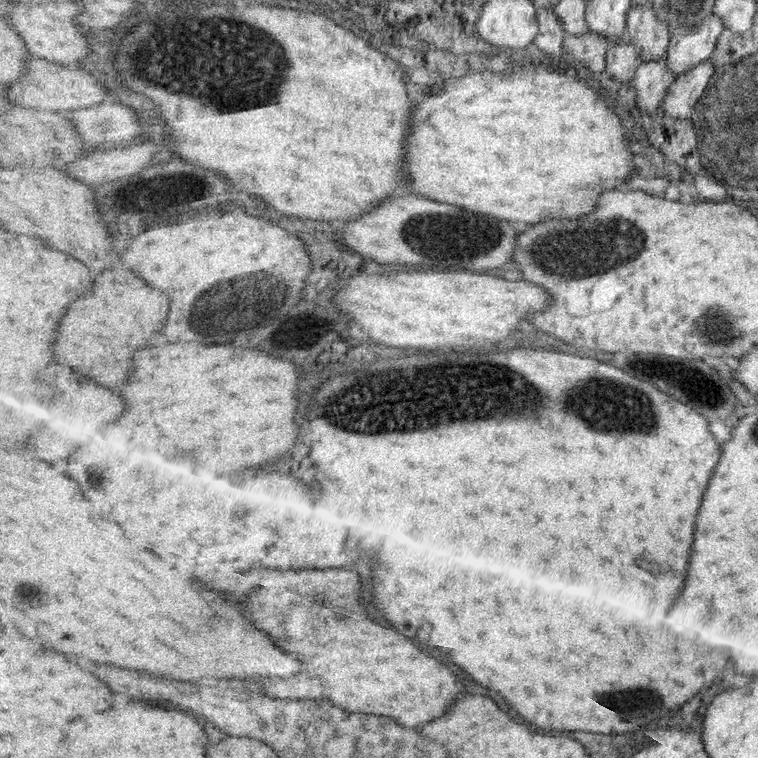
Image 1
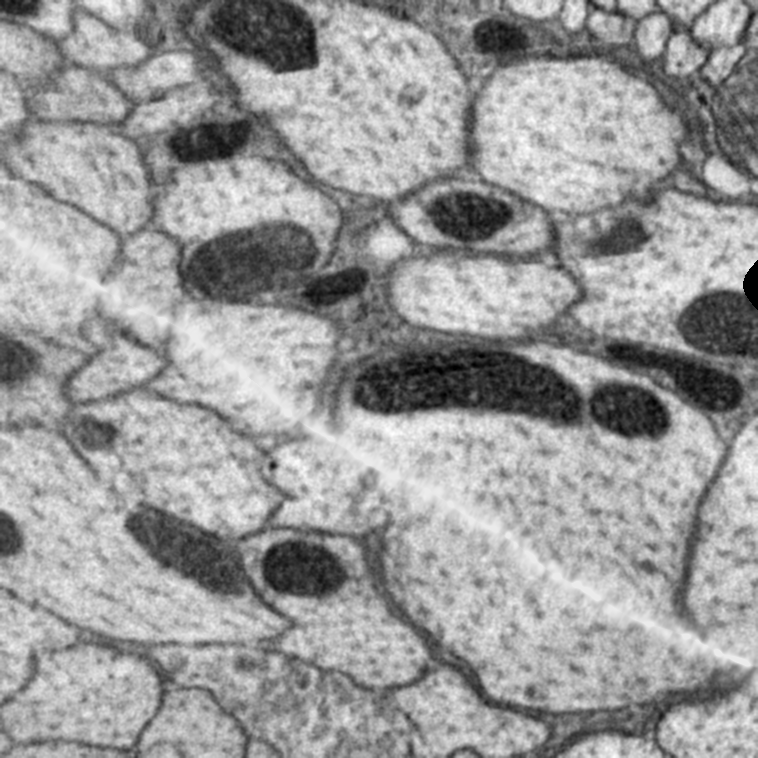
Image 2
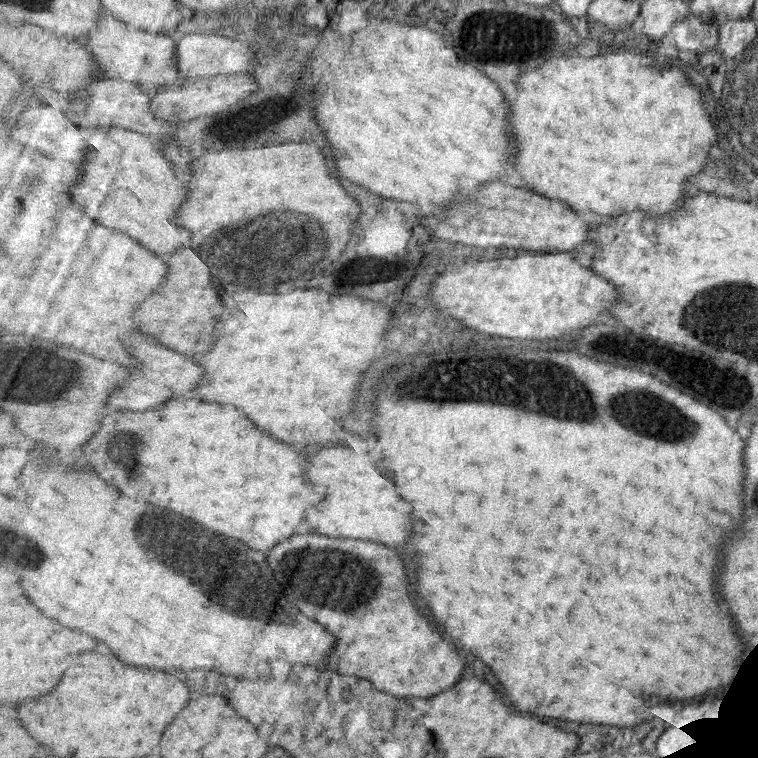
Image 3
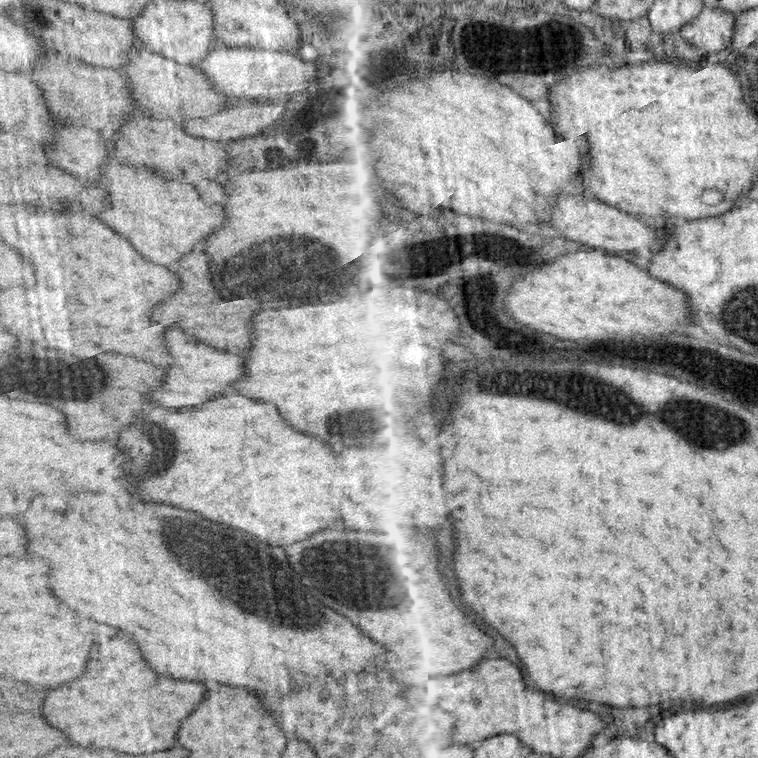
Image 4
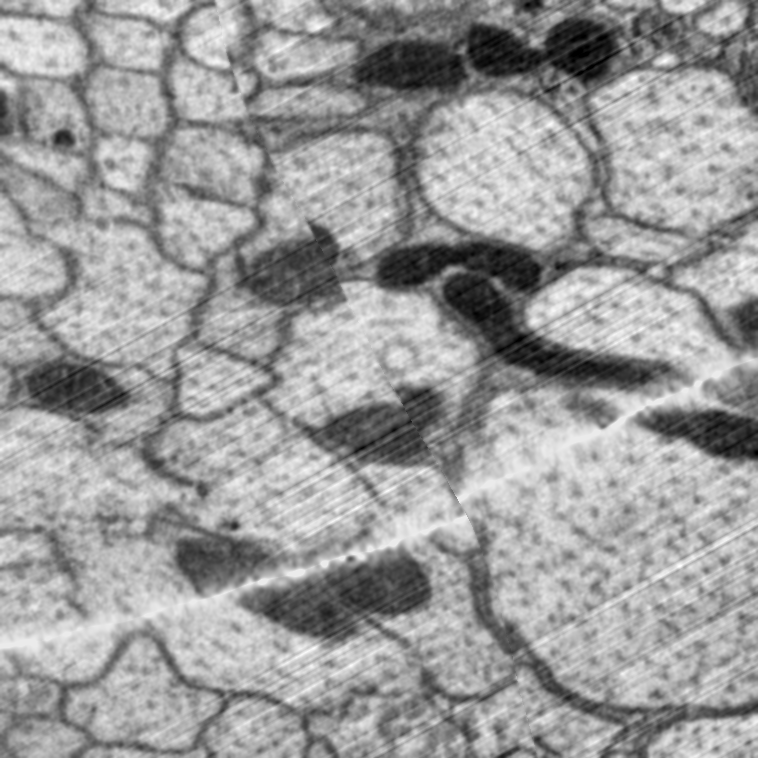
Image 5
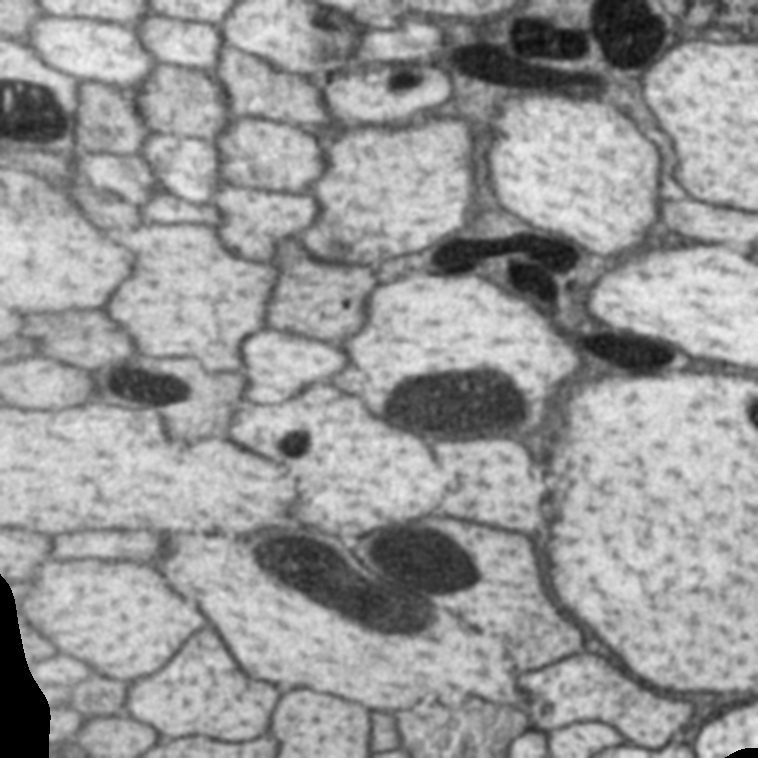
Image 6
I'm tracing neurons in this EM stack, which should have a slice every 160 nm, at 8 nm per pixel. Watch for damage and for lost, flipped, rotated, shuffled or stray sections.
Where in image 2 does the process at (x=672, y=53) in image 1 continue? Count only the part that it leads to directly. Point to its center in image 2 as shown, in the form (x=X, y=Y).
(x=725, y=23)

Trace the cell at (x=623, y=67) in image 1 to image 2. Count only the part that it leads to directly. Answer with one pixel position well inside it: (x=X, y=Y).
(x=653, y=32)

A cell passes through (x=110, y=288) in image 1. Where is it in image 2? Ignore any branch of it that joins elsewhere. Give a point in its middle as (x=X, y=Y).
(x=148, y=277)

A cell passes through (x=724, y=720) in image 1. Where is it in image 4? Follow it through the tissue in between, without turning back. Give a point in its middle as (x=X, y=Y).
(x=727, y=757)

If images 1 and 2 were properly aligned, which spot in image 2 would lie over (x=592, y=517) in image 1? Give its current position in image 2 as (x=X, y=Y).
(x=575, y=504)

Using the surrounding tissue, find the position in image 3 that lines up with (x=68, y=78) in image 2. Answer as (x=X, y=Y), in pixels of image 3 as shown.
(x=63, y=71)

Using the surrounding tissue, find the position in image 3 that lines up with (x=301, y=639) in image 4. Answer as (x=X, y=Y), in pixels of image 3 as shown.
(x=300, y=645)

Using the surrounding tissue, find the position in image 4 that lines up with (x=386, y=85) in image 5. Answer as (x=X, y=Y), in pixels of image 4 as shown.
(x=385, y=87)

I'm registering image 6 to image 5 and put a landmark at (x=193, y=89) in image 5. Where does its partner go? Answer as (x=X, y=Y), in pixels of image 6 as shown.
(x=210, y=75)

